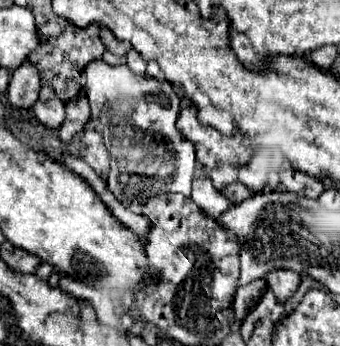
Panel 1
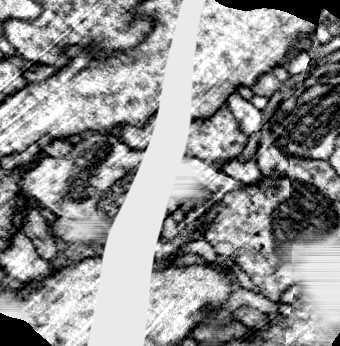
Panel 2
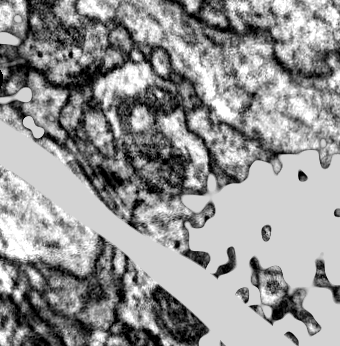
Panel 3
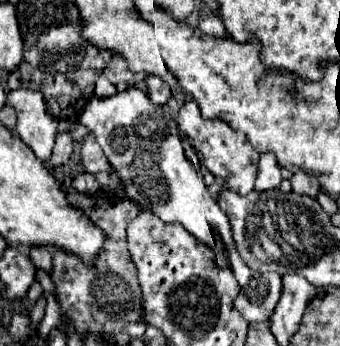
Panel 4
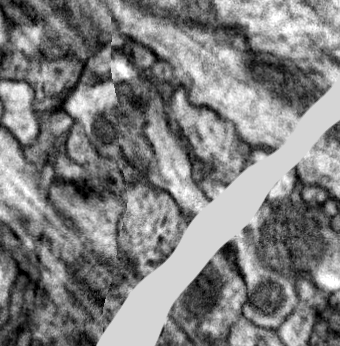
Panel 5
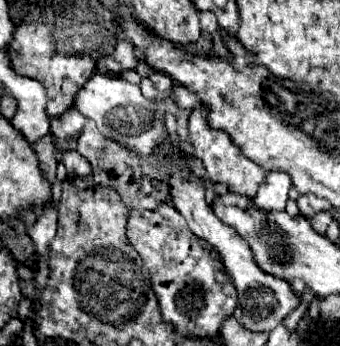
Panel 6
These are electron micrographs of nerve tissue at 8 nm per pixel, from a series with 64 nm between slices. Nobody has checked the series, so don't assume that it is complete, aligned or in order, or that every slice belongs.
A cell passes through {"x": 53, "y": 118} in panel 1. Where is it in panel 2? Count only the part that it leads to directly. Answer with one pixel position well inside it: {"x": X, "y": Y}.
{"x": 21, "y": 262}

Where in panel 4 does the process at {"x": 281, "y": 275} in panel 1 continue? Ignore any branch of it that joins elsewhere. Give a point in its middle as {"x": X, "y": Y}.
{"x": 284, "y": 325}

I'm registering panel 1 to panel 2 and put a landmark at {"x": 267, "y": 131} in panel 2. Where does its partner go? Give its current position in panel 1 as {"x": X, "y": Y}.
{"x": 255, "y": 203}

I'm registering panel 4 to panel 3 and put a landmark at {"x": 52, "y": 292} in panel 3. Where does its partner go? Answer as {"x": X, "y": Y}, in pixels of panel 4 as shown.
{"x": 69, "y": 285}

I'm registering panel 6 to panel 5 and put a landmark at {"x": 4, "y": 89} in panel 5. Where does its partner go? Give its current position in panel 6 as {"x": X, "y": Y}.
{"x": 15, "y": 86}

